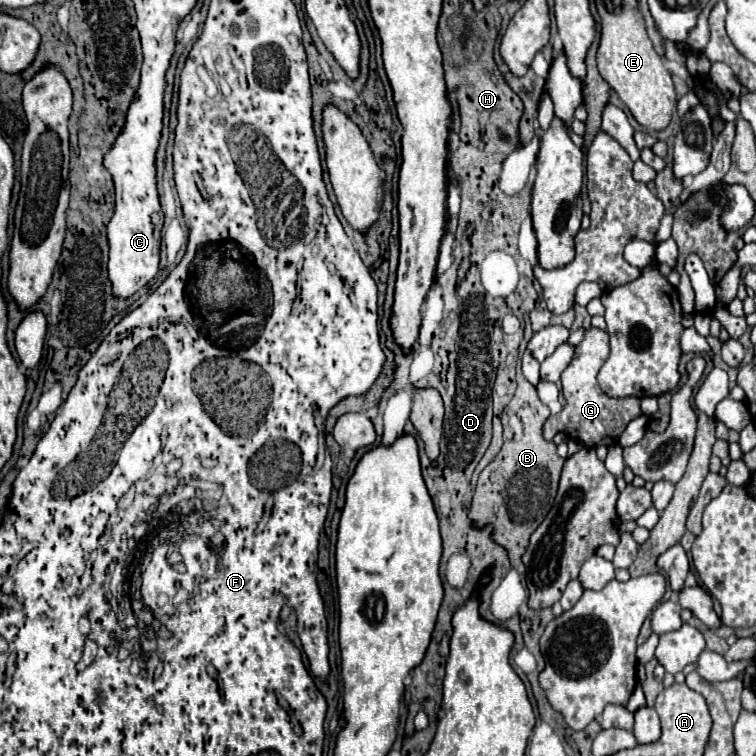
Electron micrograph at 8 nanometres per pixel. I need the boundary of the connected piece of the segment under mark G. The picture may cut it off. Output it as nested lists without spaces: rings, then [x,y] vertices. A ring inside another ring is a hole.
[[[590,328],[584,336],[584,340],[576,346],[574,358],[568,364],[568,368],[562,372],[562,394],[566,398],[566,406],[562,408],[560,414],[550,416],[544,424],[544,440],[552,440],[556,432],[564,430],[568,436],[580,440],[580,444],[594,448],[598,444],[612,446],[618,442],[620,434],[628,426],[630,420],[638,418],[640,412],[640,398],[610,398],[606,396],[598,382],[596,374],[602,362],[608,358],[610,346],[608,346],[608,332]]]

